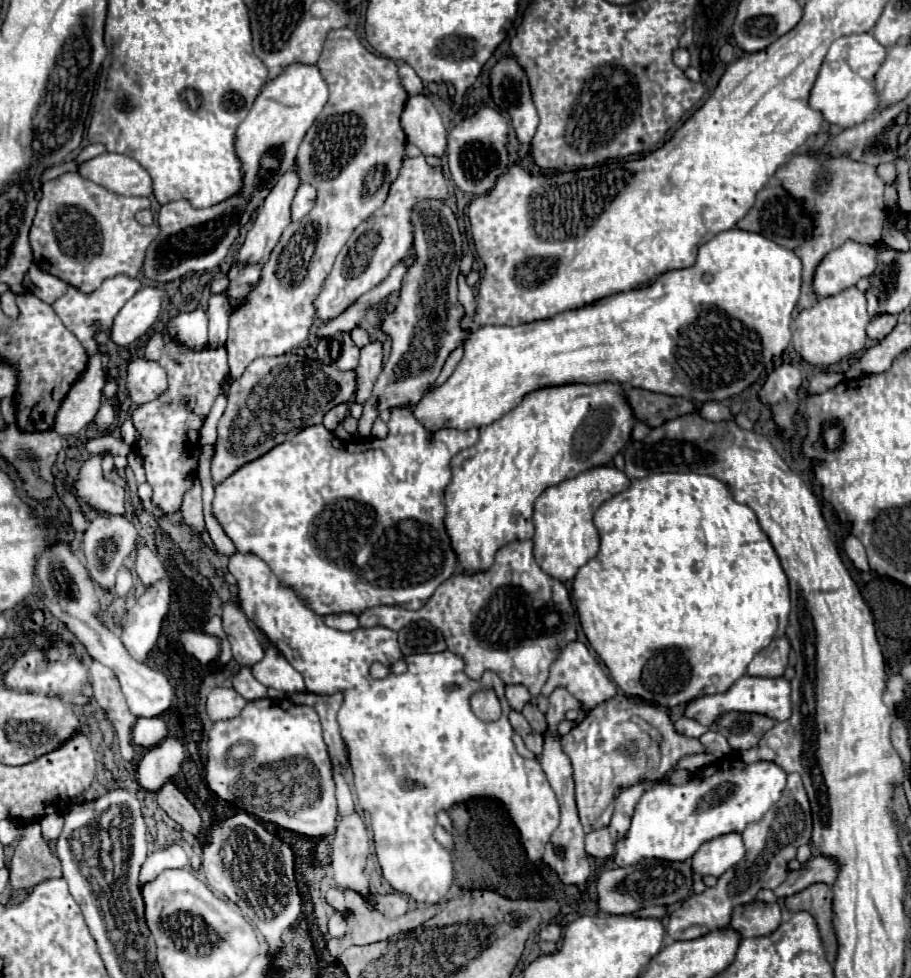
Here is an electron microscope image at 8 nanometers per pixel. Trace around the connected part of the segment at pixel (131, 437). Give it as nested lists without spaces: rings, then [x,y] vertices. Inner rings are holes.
[[[131,419],[121,425],[121,437],[123,437],[123,441],[129,443],[129,445],[133,445],[133,443],[139,439],[139,433],[137,433],[137,429],[133,427],[133,421],[131,421]]]

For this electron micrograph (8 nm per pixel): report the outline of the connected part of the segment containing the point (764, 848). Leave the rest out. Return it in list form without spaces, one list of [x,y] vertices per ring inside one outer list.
[[[789,773],[783,797],[771,805],[771,809],[755,823],[749,823],[743,831],[743,841],[747,847],[745,861],[741,861],[739,871],[725,871],[715,887],[707,887],[699,895],[687,897],[679,909],[669,917],[667,935],[675,941],[697,939],[713,929],[723,929],[729,925],[729,917],[735,905],[755,901],[759,889],[775,889],[789,875],[787,863],[795,859],[797,847],[809,843],[811,839],[811,807],[807,793],[803,789],[799,773]]]

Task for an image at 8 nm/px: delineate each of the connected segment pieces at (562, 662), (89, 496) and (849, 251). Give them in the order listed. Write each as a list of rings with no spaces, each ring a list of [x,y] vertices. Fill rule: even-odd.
[[[581,641],[569,643],[561,651],[557,661],[551,665],[551,675],[549,675],[549,681],[543,685],[543,689],[545,689],[543,695],[549,695],[553,691],[553,687],[559,687],[559,685],[569,689],[569,693],[581,703],[583,711],[589,711],[595,705],[599,705],[603,701],[609,701],[609,699],[613,699],[617,695],[617,685],[603,673],[603,669],[599,667],[595,655]]]
[[[89,463],[79,471],[75,481],[75,495],[81,503],[89,505],[97,513],[123,515],[125,513],[125,489],[117,483],[111,483],[103,473]]]
[[[853,239],[845,241],[839,249],[831,251],[817,267],[813,287],[819,297],[831,297],[847,287],[853,287],[859,279],[875,273],[879,265],[879,253],[887,251],[887,245],[865,245]]]

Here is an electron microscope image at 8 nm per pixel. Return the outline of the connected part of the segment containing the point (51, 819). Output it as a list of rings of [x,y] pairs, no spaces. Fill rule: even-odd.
[[[49,813],[39,821],[41,829],[43,829],[43,837],[47,841],[55,841],[63,829],[63,815],[61,813]]]

